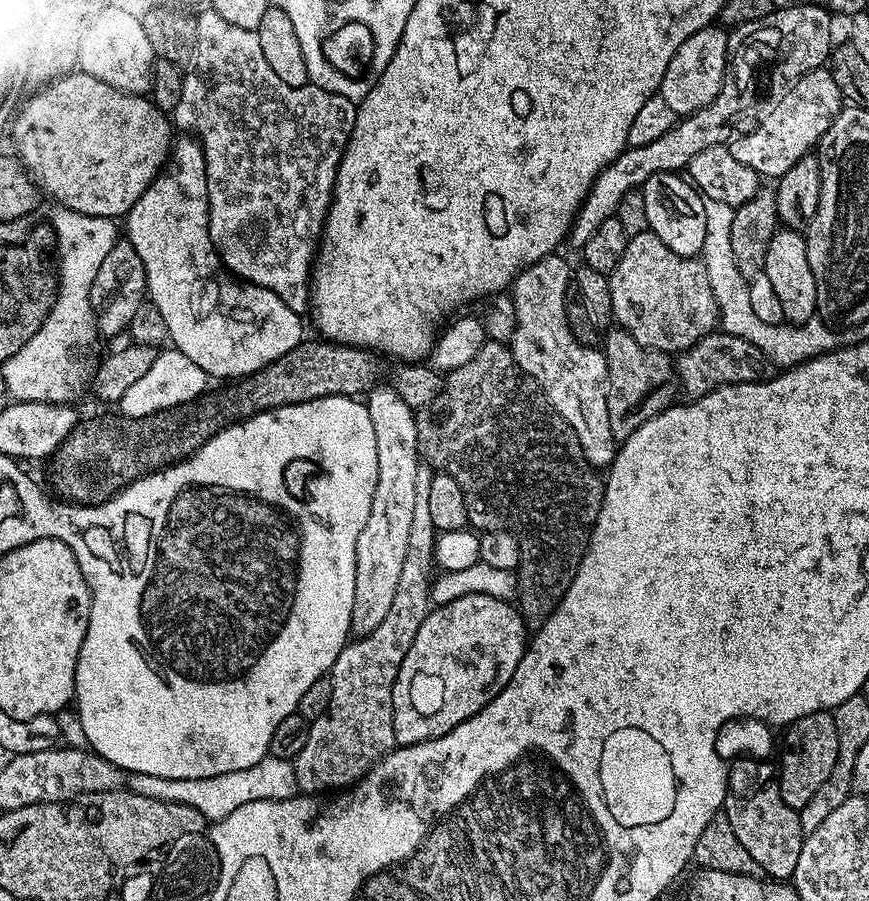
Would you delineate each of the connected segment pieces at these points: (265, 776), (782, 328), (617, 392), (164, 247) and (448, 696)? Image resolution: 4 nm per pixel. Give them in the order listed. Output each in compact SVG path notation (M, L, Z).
M269 754L254 762L254 766L246 766L246 770L230 770L230 774L218 774L214 778L167 780L146 776L142 784L144 796L194 806L194 810L204 815L205 821L215 822L226 818L226 814L234 814L234 810L238 810L238 806L246 806L246 802L278 800L289 795L290 790L297 787L296 766L291 760Z
M705 200L704 213L710 228L706 228L702 259L710 278L710 288L714 290L714 298L718 302L719 327L723 331L729 332L731 336L746 338L746 342L754 342L754 346L758 346L758 350L762 350L771 363L773 360L781 364L779 367L784 370L791 370L802 362L845 347L843 331L823 318L813 318L804 324L762 322L762 318L758 318L758 314L754 314L754 309L750 307L748 281L742 278L738 262L734 262L734 249L730 247L730 222L734 222L734 209L726 202Z
M612 326L607 329L602 351L606 358L608 371L608 397L606 410L610 410L610 430L617 441L628 439L630 423L628 412L632 412L655 388L660 388L674 376L674 360L669 353L657 352L654 348L643 348L641 344L628 334L625 328Z
M188 134L181 136L184 137L173 143L166 167L128 212L126 239L134 246L138 258L142 258L148 283L146 296L158 314L162 314L162 322L166 322L171 347L186 354L190 362L202 366L210 378L221 376L224 380L235 381L262 370L282 358L282 354L294 350L305 339L306 333L300 322L301 313L292 311L278 294L233 276L221 265L208 229L204 152L199 140Z
M468 593L429 611L393 684L397 745L426 742L454 730L508 685L518 670L526 635L517 605L507 602L486 593Z

